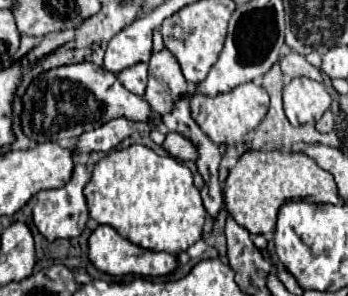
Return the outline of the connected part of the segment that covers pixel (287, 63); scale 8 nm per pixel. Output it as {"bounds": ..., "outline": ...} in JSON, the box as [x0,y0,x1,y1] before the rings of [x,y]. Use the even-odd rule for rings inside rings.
{"bounds":[279,52,323,82],"outline":[[[289,52],[287,56],[283,56],[283,58],[279,60],[279,64],[281,64],[283,74],[287,74],[287,76],[291,76],[291,78],[295,78],[295,76],[307,76],[307,78],[311,78],[311,80],[323,82],[321,72],[319,72],[317,68],[313,68],[313,66],[305,60],[305,56],[301,56],[301,54],[297,54],[297,52]]]}

